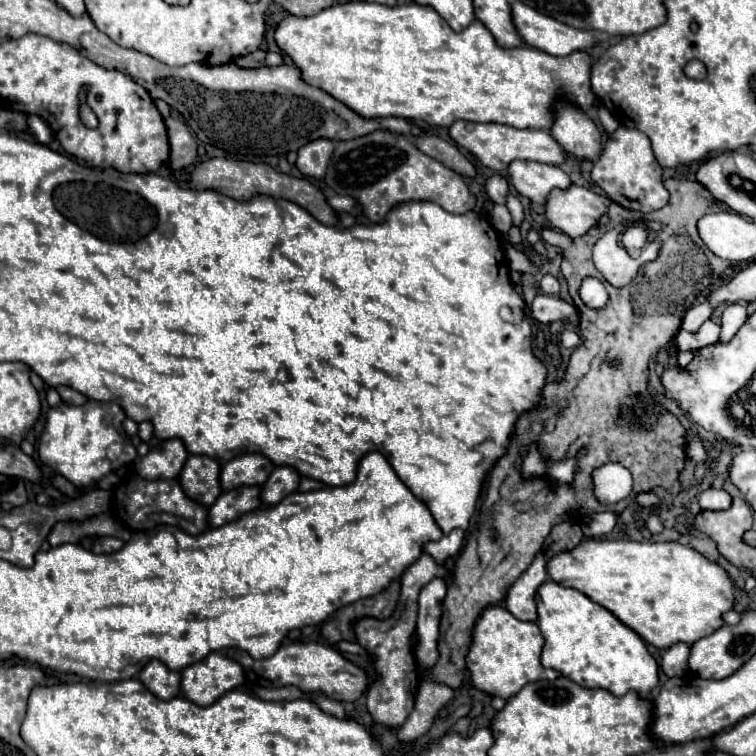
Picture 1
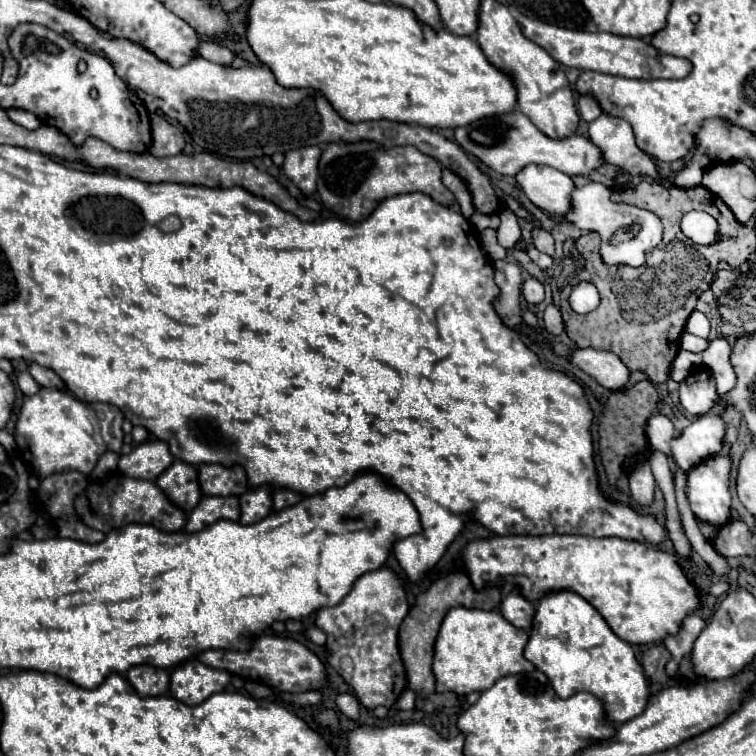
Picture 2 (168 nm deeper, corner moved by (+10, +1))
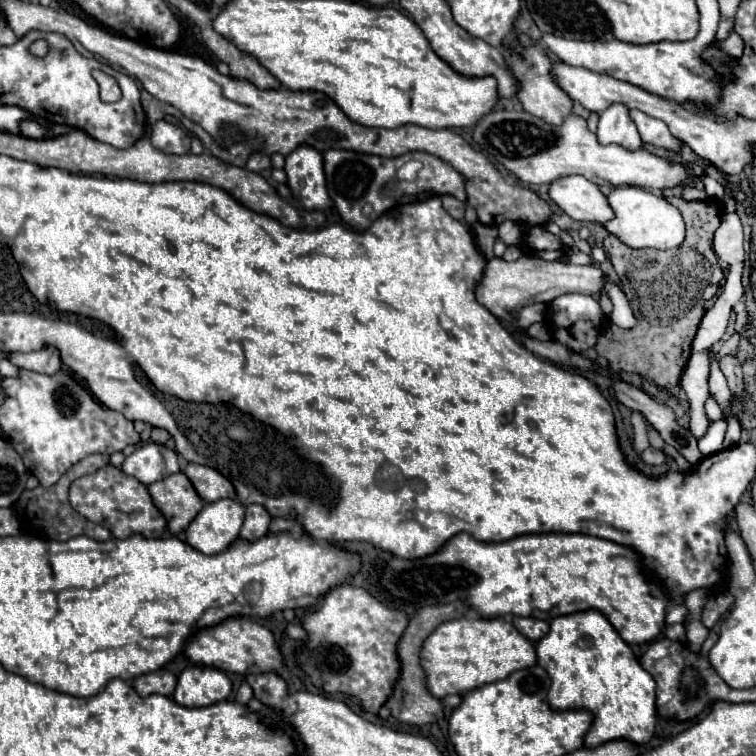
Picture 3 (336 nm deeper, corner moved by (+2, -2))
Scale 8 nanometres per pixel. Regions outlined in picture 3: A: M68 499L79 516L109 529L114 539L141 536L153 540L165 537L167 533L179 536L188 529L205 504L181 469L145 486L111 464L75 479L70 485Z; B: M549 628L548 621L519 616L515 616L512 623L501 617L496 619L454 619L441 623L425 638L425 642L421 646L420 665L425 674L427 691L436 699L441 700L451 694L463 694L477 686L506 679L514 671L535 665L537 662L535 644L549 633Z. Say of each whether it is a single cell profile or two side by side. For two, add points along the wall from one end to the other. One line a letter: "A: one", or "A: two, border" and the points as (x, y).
A: two, border (147, 486), (148, 495), (165, 520), (167, 532)
B: two, border (511, 624), (523, 635), (534, 644)

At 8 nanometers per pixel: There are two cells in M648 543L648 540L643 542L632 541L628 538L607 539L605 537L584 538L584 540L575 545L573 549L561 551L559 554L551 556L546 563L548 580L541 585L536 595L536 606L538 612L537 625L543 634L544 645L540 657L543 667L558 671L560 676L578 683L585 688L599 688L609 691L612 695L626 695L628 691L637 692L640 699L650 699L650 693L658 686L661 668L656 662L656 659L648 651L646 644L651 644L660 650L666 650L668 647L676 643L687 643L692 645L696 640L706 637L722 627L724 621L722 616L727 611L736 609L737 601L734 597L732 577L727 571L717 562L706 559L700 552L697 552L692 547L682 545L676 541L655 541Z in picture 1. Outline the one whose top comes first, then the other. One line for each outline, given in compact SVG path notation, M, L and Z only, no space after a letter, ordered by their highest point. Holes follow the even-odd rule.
M605 537L584 538L573 549L551 556L546 563L548 580L565 588L577 589L591 601L608 609L629 629L635 631L646 644L666 650L676 643L692 645L722 627L722 616L736 609L732 577L717 562L706 559L692 547L676 541L655 541L648 543L628 538L607 539Z
M546 580L537 591L537 625L543 634L544 645L540 657L543 667L558 671L560 676L578 683L585 688L599 688L612 695L626 695L628 691L637 692L640 699L650 699L650 693L658 686L661 668L646 647L646 642L623 625L611 611L595 603L577 589L565 588L555 581Z

